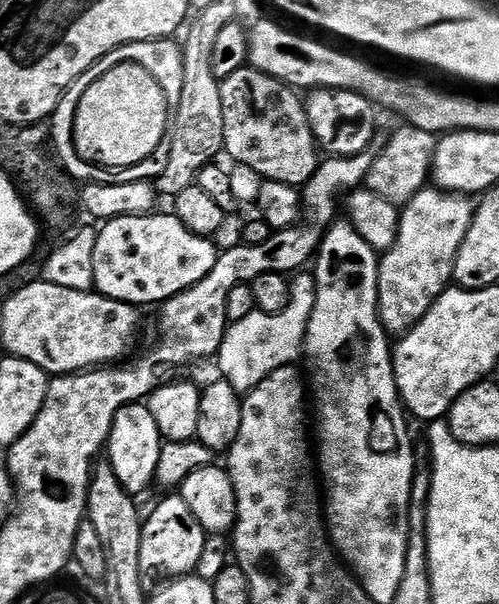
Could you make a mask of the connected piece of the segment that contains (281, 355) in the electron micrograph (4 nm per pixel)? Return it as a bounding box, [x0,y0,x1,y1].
[216,273,316,393]

